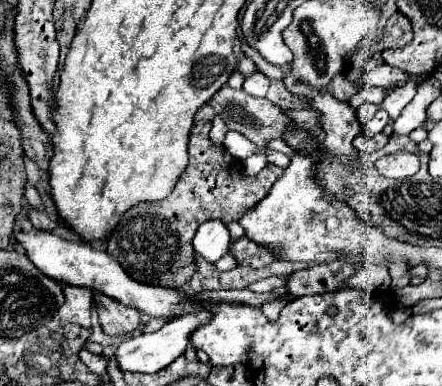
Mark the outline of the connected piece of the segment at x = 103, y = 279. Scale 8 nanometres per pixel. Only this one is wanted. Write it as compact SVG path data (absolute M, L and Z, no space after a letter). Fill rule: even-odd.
M39 229L19 231L17 241L25 249L25 253L33 261L33 265L41 273L49 275L51 279L61 281L61 283L79 285L79 287L91 287L93 291L105 293L105 295L117 299L119 303L135 307L137 311L147 313L151 317L161 317L161 315L179 317L179 315L189 313L189 309L195 307L193 303L189 303L189 299L185 295L177 293L175 289L145 285L145 283L139 283L139 281L131 279L113 257L109 257L105 251L95 251L87 243L71 243L71 241L65 241L65 239L57 237L55 233L39 231Z

